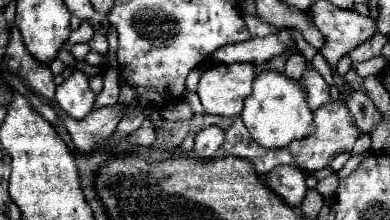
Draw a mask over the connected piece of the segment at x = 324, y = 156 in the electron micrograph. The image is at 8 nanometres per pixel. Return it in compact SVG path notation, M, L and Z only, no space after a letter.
M339 100L337 102L327 102L327 104L323 104L321 108L315 110L315 132L307 138L293 140L289 144L289 150L291 150L291 156L293 156L293 160L299 168L303 168L307 172L315 172L315 170L321 170L321 168L329 166L337 154L351 152L359 134L361 132L355 126L349 108Z

